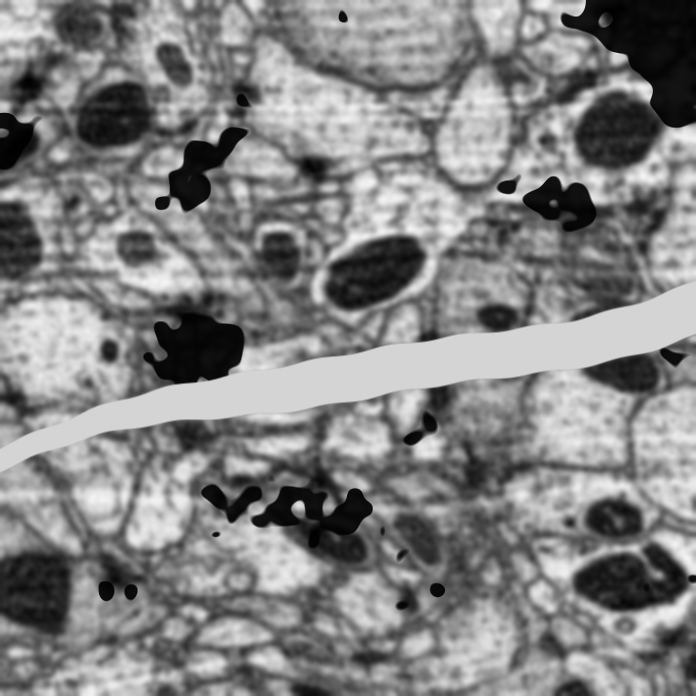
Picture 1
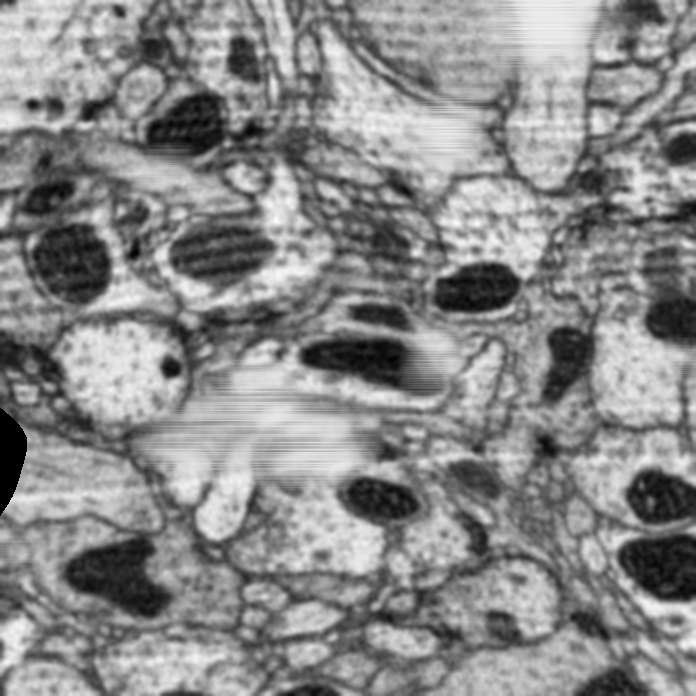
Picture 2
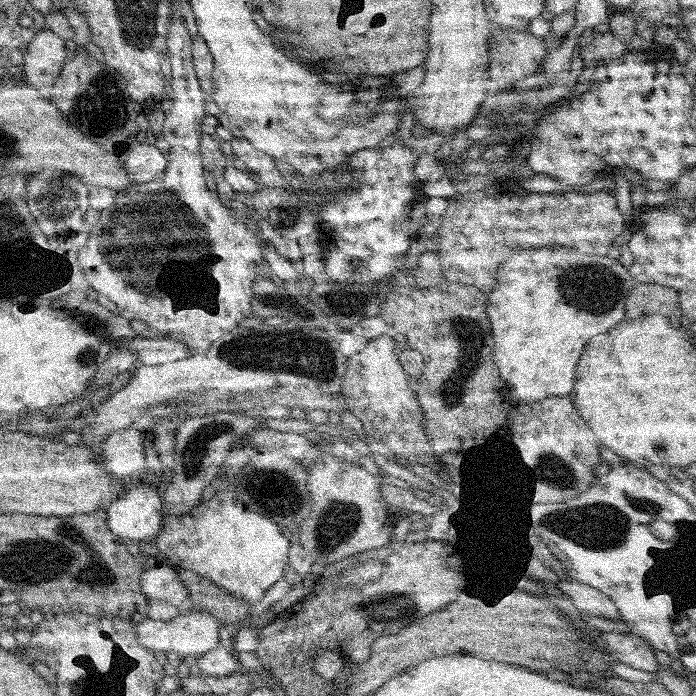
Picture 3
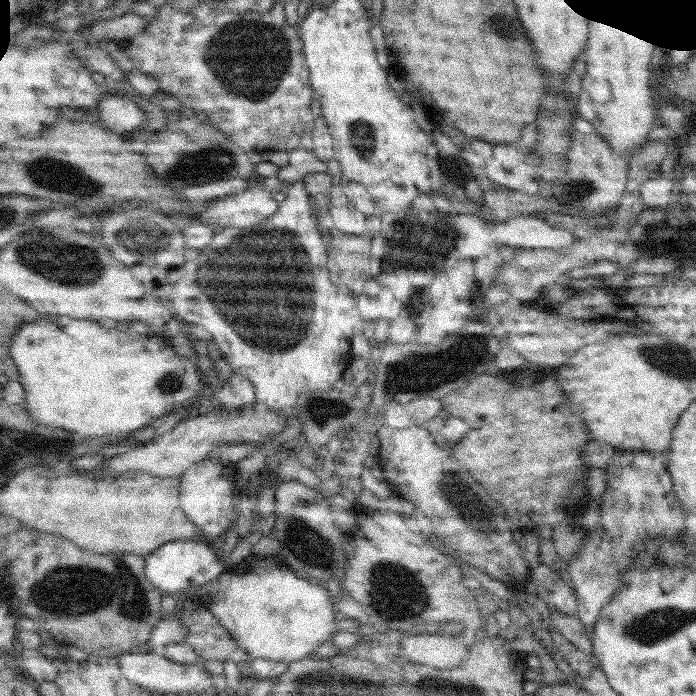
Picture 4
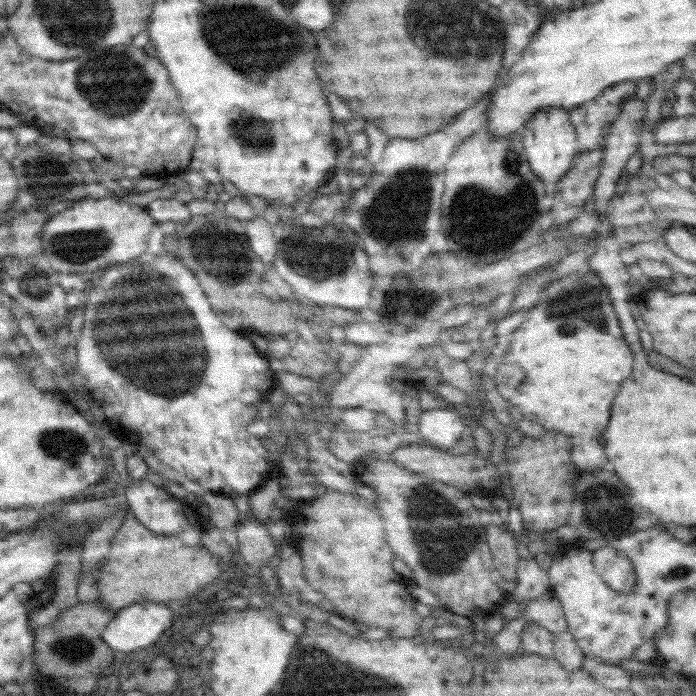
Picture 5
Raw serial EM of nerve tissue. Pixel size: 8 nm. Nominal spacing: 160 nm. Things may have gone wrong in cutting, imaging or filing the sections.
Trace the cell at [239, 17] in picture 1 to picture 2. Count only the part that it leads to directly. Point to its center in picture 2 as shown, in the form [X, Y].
[310, 61]

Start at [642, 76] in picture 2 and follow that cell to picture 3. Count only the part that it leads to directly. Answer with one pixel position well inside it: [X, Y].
[513, 55]

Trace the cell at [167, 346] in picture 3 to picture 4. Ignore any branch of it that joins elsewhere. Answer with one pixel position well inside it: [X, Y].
[237, 392]

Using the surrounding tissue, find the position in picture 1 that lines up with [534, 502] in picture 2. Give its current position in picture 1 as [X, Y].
[476, 554]

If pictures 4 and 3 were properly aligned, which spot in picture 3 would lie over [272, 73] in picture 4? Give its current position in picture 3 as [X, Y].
[151, 19]

